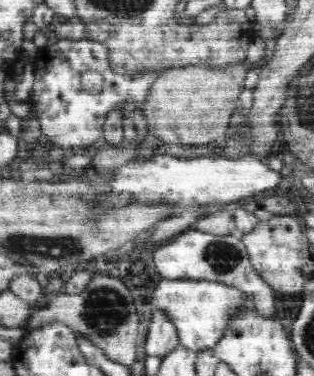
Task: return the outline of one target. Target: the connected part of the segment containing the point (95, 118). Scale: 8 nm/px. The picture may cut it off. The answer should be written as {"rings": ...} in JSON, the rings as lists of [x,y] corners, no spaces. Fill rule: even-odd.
{"rings":[[[85,38],[82,40],[59,40],[56,45],[42,46],[36,57],[46,61],[41,70],[35,70],[35,81],[28,99],[31,111],[41,125],[42,140],[52,147],[57,145],[68,151],[80,152],[91,144],[100,142],[106,114],[114,107],[135,103],[138,108],[147,101],[152,83],[160,73],[144,70],[144,73],[118,74],[108,63],[107,46],[104,43]],[[87,69],[98,71],[103,77],[100,93],[92,94],[81,88],[80,77]]]}

